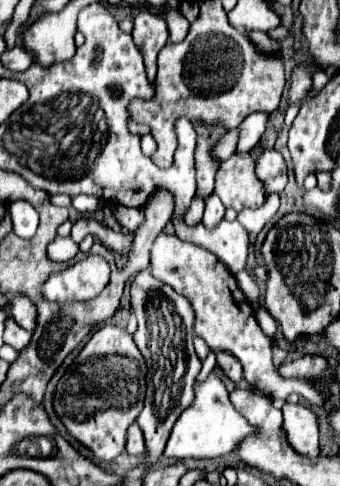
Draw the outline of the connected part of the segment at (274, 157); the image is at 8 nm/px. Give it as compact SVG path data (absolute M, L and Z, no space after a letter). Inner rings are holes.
M269 149L259 157L255 173L259 181L263 181L265 197L269 197L271 193L281 193L287 185L287 167L283 155L275 149Z

